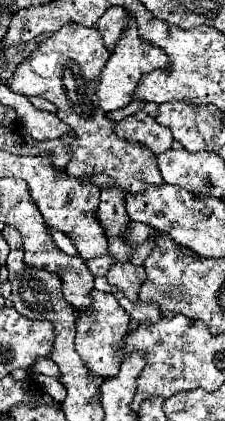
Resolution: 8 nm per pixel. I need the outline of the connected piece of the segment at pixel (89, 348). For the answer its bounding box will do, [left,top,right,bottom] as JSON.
[75,288,129,376]

